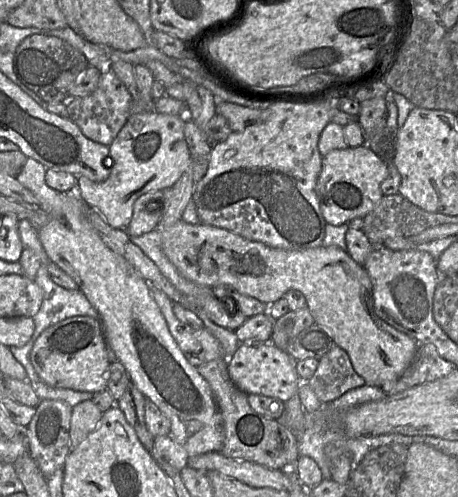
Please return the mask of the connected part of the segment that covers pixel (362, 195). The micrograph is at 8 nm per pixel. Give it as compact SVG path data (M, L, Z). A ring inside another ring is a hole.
M364 144L332 150L322 157L322 169L316 183L316 193L325 221L342 225L354 218L364 218L384 196L381 183L388 176L387 162Z

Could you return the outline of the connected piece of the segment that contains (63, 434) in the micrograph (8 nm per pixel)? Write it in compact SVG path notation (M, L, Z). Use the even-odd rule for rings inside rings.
M42 399L28 427L23 430L28 443L28 453L37 463L43 476L48 479L56 470L63 469L69 454L69 429L72 407L62 400Z

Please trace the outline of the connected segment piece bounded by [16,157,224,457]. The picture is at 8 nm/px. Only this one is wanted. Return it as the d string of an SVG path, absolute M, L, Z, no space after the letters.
M28 157L17 175L17 180L37 198L38 205L51 215L51 220L38 229L38 237L50 261L57 264L78 285L90 304L100 315L105 340L110 344L117 360L125 367L130 381L152 401L171 423L169 435L182 445L188 457L220 451L224 445L223 420L208 382L191 365L171 335L146 280L121 255L112 251L83 215L82 199L75 192L60 192L45 182L47 168Z

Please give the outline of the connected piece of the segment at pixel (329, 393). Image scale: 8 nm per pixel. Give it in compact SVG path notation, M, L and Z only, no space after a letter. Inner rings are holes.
M334 343L319 359L318 367L308 383L324 404L339 398L351 389L365 385L365 380L354 370L345 350Z

